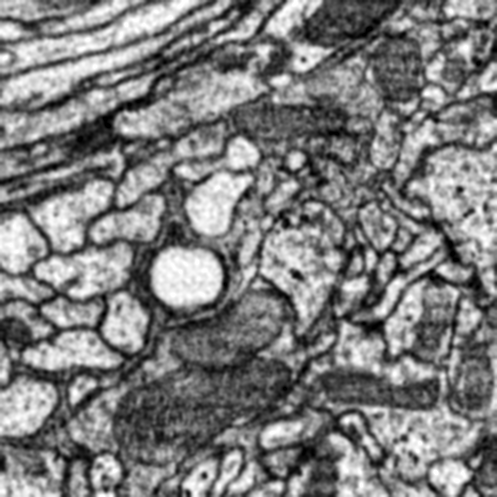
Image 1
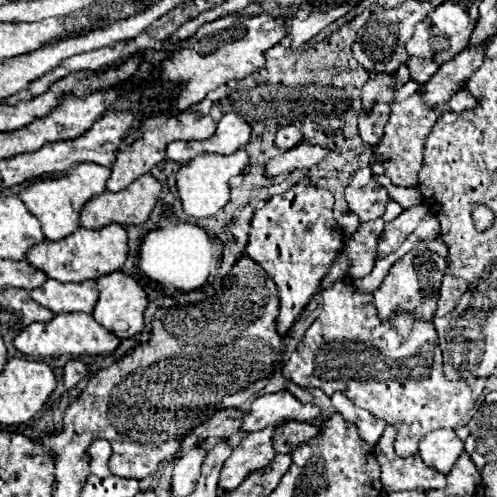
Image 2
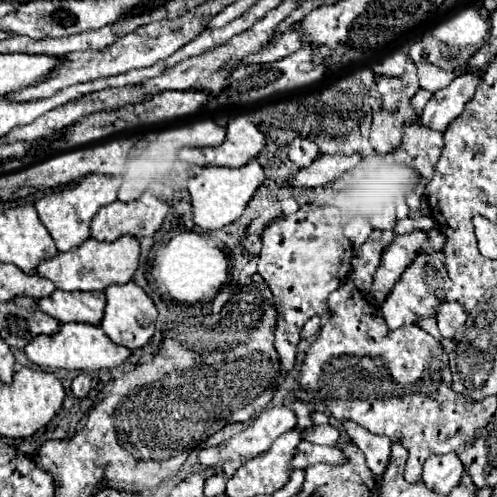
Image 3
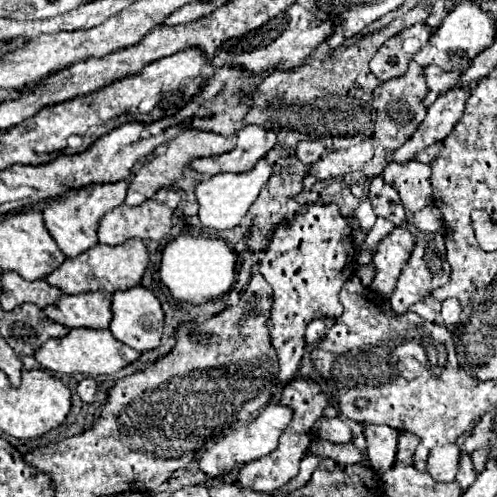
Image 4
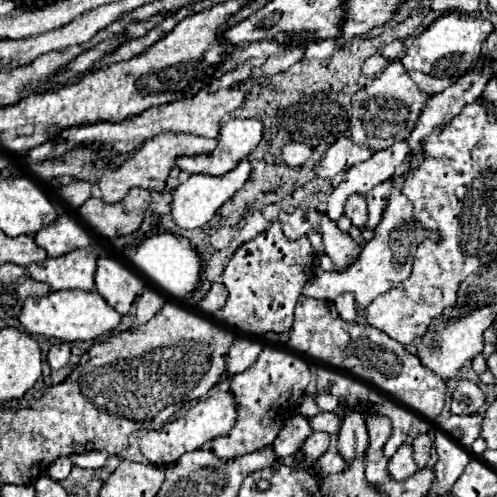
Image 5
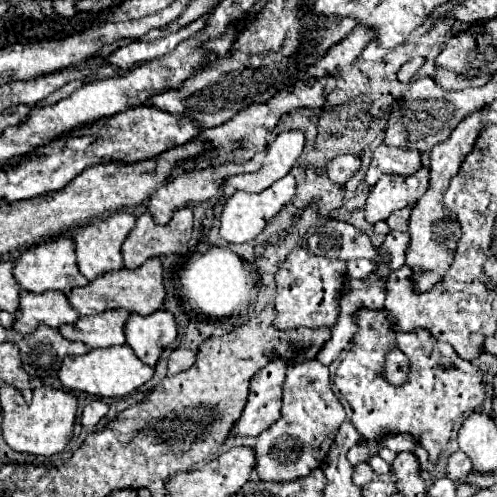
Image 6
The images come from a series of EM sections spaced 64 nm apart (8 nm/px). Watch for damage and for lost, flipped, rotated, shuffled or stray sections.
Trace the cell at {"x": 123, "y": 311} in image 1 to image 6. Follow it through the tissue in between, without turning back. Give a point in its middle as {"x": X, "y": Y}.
{"x": 148, "y": 337}

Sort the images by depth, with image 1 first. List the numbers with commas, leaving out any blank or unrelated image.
1, 2, 3, 4, 5, 6

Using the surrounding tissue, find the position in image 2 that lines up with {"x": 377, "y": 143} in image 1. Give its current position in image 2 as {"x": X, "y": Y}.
{"x": 363, "y": 117}

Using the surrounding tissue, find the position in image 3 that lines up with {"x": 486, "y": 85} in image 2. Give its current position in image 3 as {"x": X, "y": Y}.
{"x": 494, "y": 98}

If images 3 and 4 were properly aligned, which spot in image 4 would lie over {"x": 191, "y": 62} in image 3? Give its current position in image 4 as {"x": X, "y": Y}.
{"x": 176, "y": 30}

